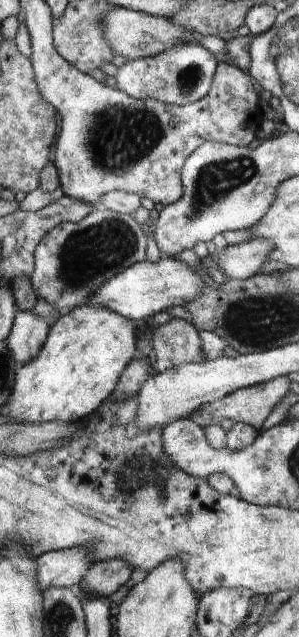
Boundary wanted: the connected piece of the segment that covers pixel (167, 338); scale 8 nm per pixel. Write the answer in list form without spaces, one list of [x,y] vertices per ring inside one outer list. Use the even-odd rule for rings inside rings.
[[[172,318],[154,331],[153,349],[156,358],[152,361],[158,372],[181,364],[202,362],[205,359],[199,331],[186,319]]]

